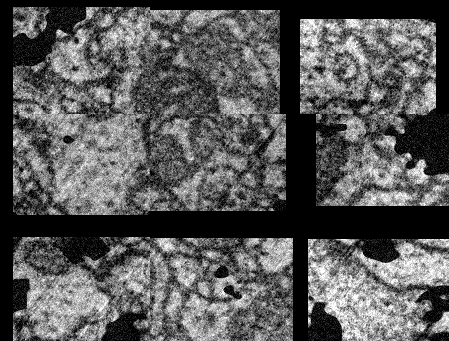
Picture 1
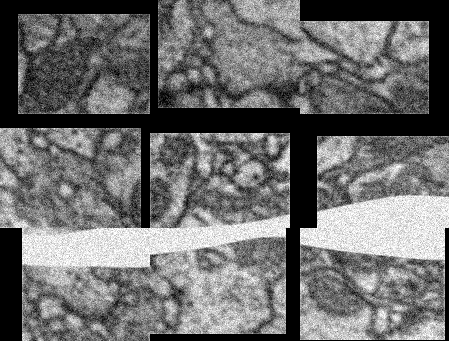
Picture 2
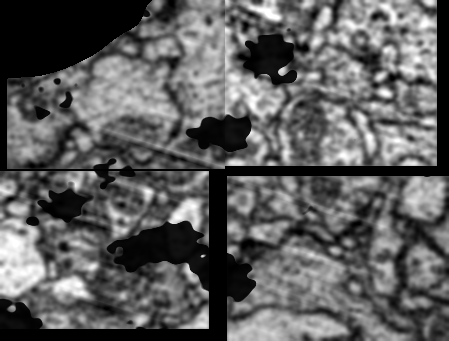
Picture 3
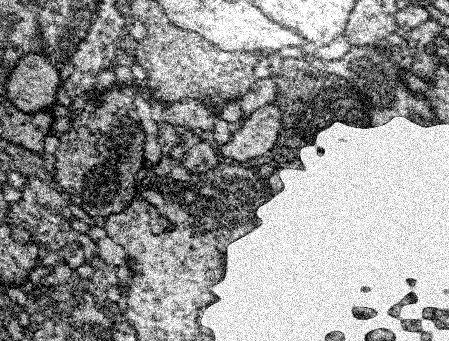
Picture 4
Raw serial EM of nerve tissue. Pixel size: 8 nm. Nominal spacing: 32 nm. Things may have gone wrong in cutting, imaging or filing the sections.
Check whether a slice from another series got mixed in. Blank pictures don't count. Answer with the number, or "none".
none

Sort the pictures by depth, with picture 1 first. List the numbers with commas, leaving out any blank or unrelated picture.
1, 3, 4, 2

